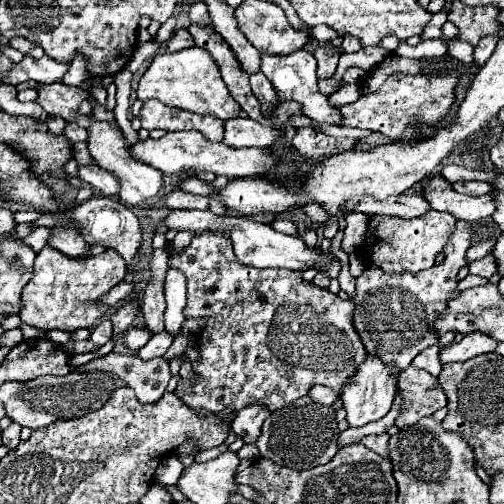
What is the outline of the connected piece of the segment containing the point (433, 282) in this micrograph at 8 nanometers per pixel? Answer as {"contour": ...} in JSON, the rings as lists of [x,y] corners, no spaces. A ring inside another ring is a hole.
{"contour":[[[458,221],[458,231],[450,237],[450,243],[444,247],[444,263],[434,265],[430,269],[412,273],[386,273],[380,267],[370,265],[356,279],[356,295],[354,295],[354,327],[360,335],[368,353],[374,353],[386,365],[394,365],[400,371],[408,369],[412,359],[422,353],[426,347],[438,343],[440,335],[434,329],[434,321],[442,317],[448,301],[458,291],[458,269],[466,265],[466,249],[472,245],[474,227],[468,221]],[[394,319],[400,319],[394,325]]]}

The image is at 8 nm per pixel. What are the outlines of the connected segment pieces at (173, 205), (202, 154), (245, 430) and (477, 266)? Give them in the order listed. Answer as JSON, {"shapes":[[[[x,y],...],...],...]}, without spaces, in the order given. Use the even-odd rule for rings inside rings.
{"shapes":[[[[172,191],[164,197],[164,205],[170,209],[208,209],[208,197],[186,191]]],[[[170,131],[160,139],[144,139],[130,147],[130,155],[136,161],[142,161],[162,173],[198,173],[198,171],[212,171],[214,175],[226,175],[228,179],[248,177],[256,173],[264,173],[274,165],[274,157],[266,149],[232,149],[224,143],[216,143],[206,139],[200,131]]],[[[254,403],[238,411],[238,417],[232,421],[232,431],[244,439],[244,443],[254,443],[260,435],[264,419],[270,417],[270,409],[262,403]]],[[[486,255],[484,259],[480,259],[480,261],[474,261],[474,263],[470,263],[468,265],[468,269],[470,269],[470,273],[472,275],[480,275],[480,277],[492,277],[494,275],[494,261]]]]}

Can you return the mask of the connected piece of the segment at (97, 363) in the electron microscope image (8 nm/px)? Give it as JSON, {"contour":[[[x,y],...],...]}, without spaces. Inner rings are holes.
{"contour":[[[108,353],[104,357],[92,359],[74,371],[110,371],[118,375],[128,387],[132,387],[138,393],[138,399],[142,403],[154,403],[162,397],[166,391],[166,385],[172,377],[170,363],[166,357],[156,359],[140,359],[138,355],[120,355],[120,353]]]}

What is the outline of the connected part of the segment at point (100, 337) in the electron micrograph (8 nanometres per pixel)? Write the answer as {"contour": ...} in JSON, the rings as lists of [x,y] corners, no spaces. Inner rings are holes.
{"contour":[[[104,319],[94,331],[92,331],[92,337],[90,341],[94,341],[96,345],[104,345],[110,341],[110,335],[112,335],[112,323],[108,319]]]}

